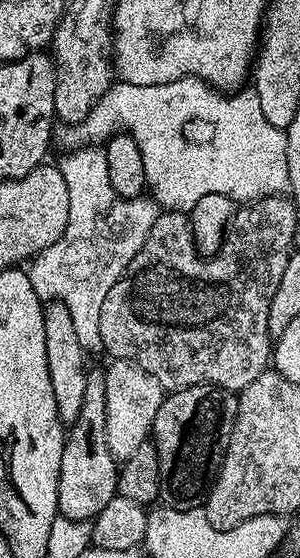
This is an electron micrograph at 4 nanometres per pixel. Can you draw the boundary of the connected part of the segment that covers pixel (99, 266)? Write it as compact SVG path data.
M79 147L67 153L63 161L58 162L61 175L65 175L65 187L69 187L69 223L65 227L65 235L57 239L45 251L41 251L29 265L29 276L33 283L33 291L39 296L40 302L50 303L61 301L69 307L69 315L73 315L73 331L77 333L77 343L88 354L100 352L101 343L101 307L105 303L105 295L117 279L129 267L129 263L141 251L149 231L153 231L153 223L157 223L160 208L150 196L122 197L113 191L109 183L109 167L107 155L99 147Z

